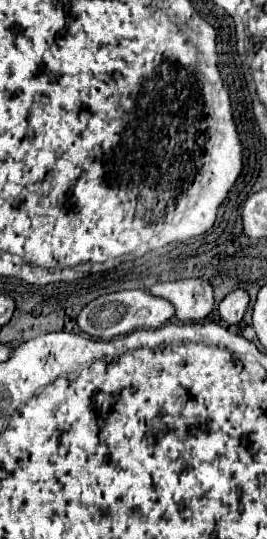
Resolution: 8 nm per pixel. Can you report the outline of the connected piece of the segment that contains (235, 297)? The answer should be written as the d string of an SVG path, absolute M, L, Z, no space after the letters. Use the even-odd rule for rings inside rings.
M234 290L234 292L230 292L230 294L220 302L218 312L220 312L220 316L222 316L224 322L236 326L236 324L242 322L248 304L250 304L248 294L246 294L244 290Z

